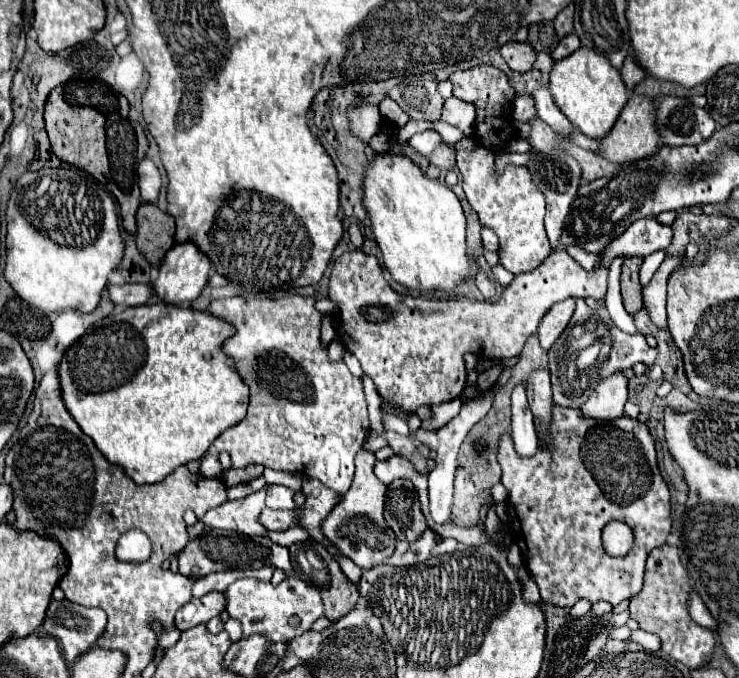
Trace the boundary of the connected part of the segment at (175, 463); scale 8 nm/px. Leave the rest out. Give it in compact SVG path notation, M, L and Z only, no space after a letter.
M153 303L153 305L141 305L141 307L133 307L133 309L123 309L115 315L111 315L109 319L113 319L113 323L101 323L91 327L77 345L73 345L61 359L59 363L59 385L61 385L61 397L63 403L69 411L69 415L75 419L75 423L81 427L81 431L85 435L89 435L97 449L105 455L105 459L111 465L117 465L125 471L125 475L129 479L133 479L137 485L147 485L147 483L159 483L163 481L167 475L171 475L179 465L187 465L189 461L197 461L205 455L205 451L209 449L209 445L215 441L215 437L219 437L219 433L223 433L227 427L235 425L237 421L241 421L245 417L245 409L247 409L247 387L243 385L241 377L237 375L233 361L229 361L229 357L225 357L221 353L221 345L227 337L233 335L233 327L205 311L193 311L191 307L175 307L175 305L165 305L165 303Z

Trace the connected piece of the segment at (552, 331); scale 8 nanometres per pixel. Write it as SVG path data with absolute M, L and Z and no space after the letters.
M569 299L569 301L561 301L561 303L553 305L545 313L545 317L543 317L541 325L539 325L539 331L537 331L541 347L545 351L549 351L551 345L559 339L559 335L567 327L569 319L573 317L573 311L575 311L575 299Z

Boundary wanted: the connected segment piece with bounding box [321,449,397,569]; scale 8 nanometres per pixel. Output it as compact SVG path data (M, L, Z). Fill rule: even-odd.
M359 451L355 457L355 479L349 489L349 493L333 507L333 511L327 515L327 521L321 529L325 529L325 537L335 543L335 547L353 559L359 567L371 569L379 563L385 563L397 545L397 539L393 531L387 527L383 509L385 509L385 493L387 485L379 481L373 473L375 457L369 451Z

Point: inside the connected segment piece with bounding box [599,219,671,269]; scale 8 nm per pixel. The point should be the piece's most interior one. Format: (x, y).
(643, 238)

